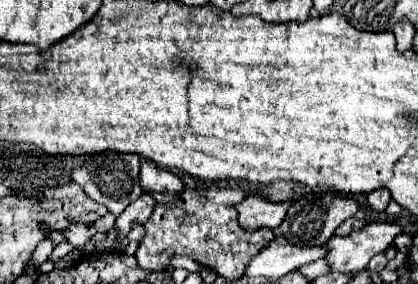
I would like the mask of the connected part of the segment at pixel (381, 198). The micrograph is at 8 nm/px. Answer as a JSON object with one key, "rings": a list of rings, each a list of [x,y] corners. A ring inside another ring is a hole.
{"rings":[[[378,189],[378,191],[372,191],[366,195],[366,201],[374,211],[384,211],[388,207],[390,199],[392,199],[390,191],[386,191],[386,189]]]}

